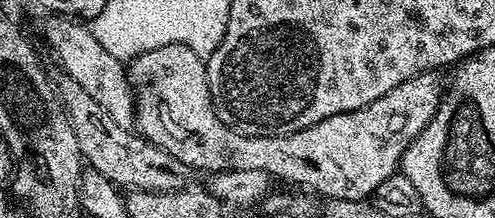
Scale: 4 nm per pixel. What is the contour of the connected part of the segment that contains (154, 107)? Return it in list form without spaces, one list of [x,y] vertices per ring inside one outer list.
[[[157,46],[157,50],[149,50],[136,56],[127,68],[127,81],[131,83],[131,92],[135,96],[135,124],[138,131],[150,144],[156,144],[161,150],[171,152],[173,158],[177,158],[186,168],[200,168],[201,171],[207,172],[206,174],[229,170],[265,170],[276,181],[288,180],[293,184],[291,186],[298,186],[333,200],[367,200],[374,197],[377,186],[381,186],[385,178],[400,171],[405,150],[415,141],[417,134],[421,134],[421,130],[429,126],[443,100],[445,80],[439,76],[442,75],[435,70],[422,72],[401,82],[401,86],[393,86],[389,94],[381,94],[381,98],[377,98],[377,102],[369,102],[369,106],[333,114],[293,134],[249,136],[225,122],[224,117],[217,111],[211,101],[204,57],[189,50],[189,46]]]

